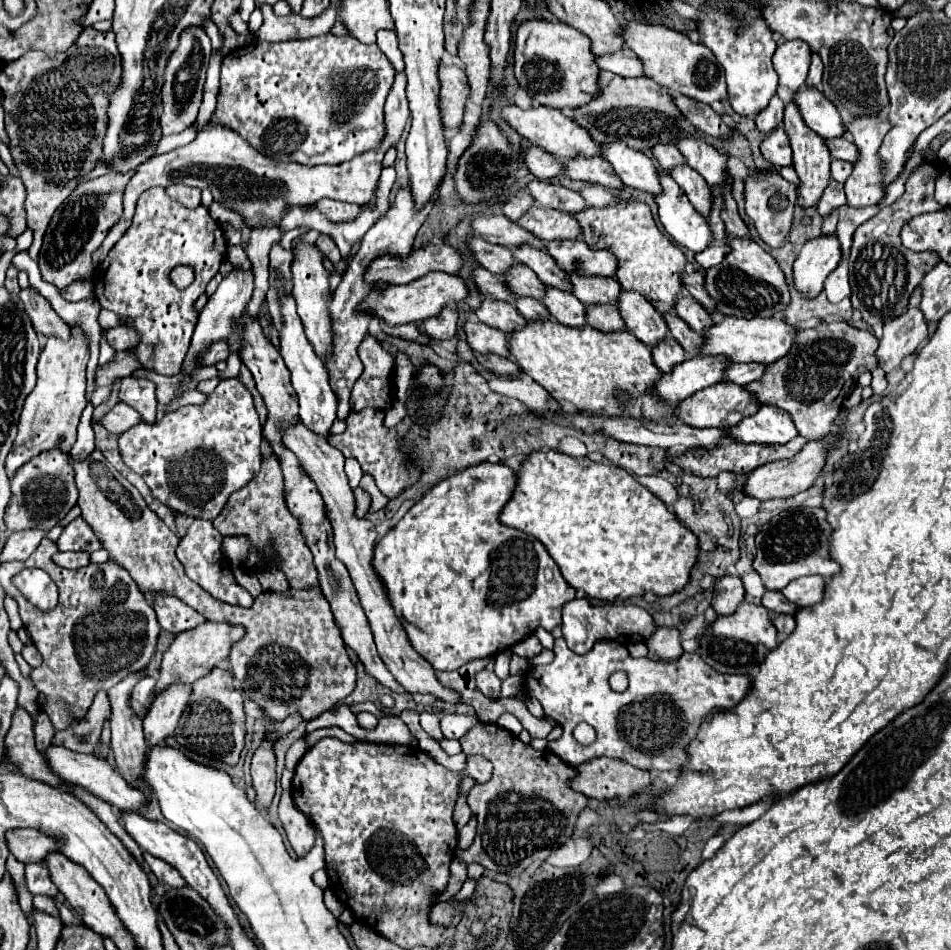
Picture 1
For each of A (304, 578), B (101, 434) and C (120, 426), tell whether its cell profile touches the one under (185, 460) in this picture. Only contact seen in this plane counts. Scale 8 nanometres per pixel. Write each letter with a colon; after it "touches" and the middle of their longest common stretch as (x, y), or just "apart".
A: touches (240, 489)
B: touches (119, 453)
C: touches (130, 428)

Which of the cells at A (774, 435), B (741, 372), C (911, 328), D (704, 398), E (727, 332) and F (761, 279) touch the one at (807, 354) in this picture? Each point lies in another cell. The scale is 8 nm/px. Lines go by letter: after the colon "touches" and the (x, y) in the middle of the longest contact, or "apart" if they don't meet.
A: touches (786, 411)
B: touches (759, 377)
C: touches (876, 354)
D: touches (753, 394)
E: touches (788, 352)
F: apart

